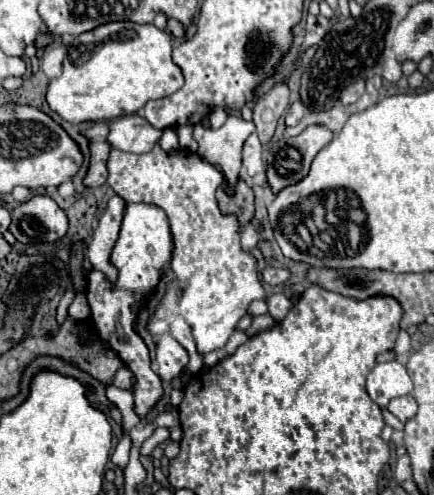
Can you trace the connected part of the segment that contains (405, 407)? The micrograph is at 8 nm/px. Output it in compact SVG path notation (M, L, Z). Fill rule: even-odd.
M403 396L403 398L395 398L389 402L387 410L391 414L395 414L401 422L407 422L409 418L413 418L417 414L417 402L413 396Z

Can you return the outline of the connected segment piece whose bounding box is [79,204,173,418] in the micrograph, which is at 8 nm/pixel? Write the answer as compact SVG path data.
M127 204L119 240L111 252L111 264L119 272L117 280L111 282L99 270L85 270L87 304L91 308L91 316L83 324L91 328L93 338L81 336L79 342L91 346L95 340L99 340L103 346L117 352L125 368L129 368L135 374L133 398L135 398L135 412L141 418L145 418L151 412L151 408L163 398L163 386L161 378L151 370L149 348L143 342L143 338L133 330L133 324L137 322L139 312L145 308L147 298L155 292L165 266L171 262L171 250L173 250L173 238L165 212L159 206L151 204Z

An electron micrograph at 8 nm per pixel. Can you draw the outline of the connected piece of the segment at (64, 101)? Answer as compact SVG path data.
M107 22L103 26L97 26L95 30L83 32L77 38L73 38L73 42L67 46L67 54L63 60L63 74L59 78L53 78L47 90L47 104L53 112L57 112L63 120L71 122L71 124L81 124L81 122L101 122L101 120L115 120L121 116L129 116L135 114L137 110L141 110L149 100L159 100L163 96L169 96L173 92L177 92L183 86L183 70L179 70L179 66L175 66L173 58L173 44L171 44L171 36L167 30L159 30L155 24L135 24L135 22Z

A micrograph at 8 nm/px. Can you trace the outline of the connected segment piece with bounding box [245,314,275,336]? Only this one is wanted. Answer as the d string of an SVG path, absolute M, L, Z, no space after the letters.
M271 314L255 316L255 318L253 318L253 324L249 326L249 330L247 330L245 334L247 334L247 336L255 336L255 334L259 334L259 332L263 332L263 330L269 330L273 324L275 324L275 320L271 318Z

